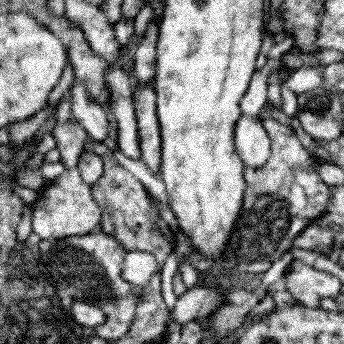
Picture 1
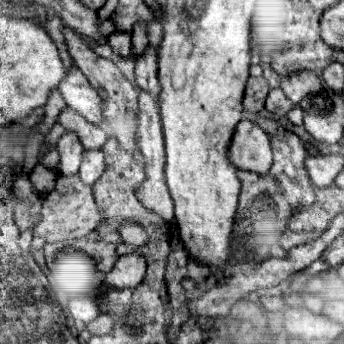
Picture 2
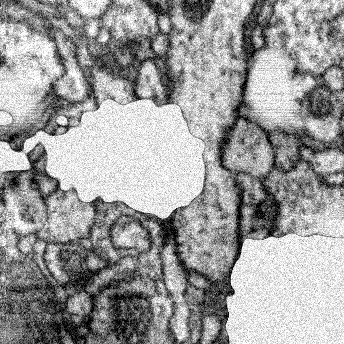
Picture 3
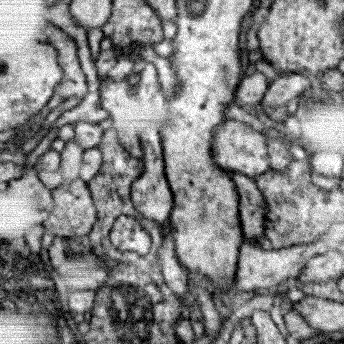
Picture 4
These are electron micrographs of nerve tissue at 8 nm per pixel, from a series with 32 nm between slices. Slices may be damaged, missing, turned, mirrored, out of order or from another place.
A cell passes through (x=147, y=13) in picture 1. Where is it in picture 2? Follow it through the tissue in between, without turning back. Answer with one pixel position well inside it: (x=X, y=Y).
(x=140, y=39)

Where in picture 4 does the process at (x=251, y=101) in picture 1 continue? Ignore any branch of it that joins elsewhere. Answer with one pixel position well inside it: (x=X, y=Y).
(x=250, y=92)

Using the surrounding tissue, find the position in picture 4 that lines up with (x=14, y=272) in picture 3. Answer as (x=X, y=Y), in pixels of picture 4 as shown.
(x=19, y=266)

